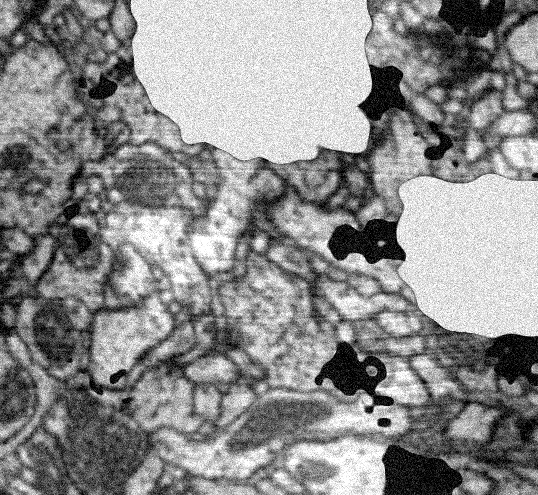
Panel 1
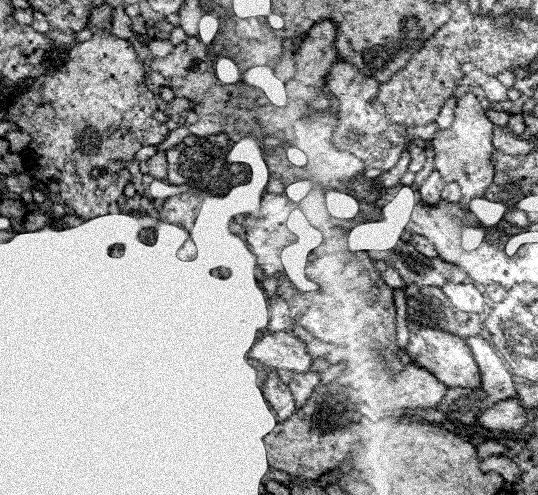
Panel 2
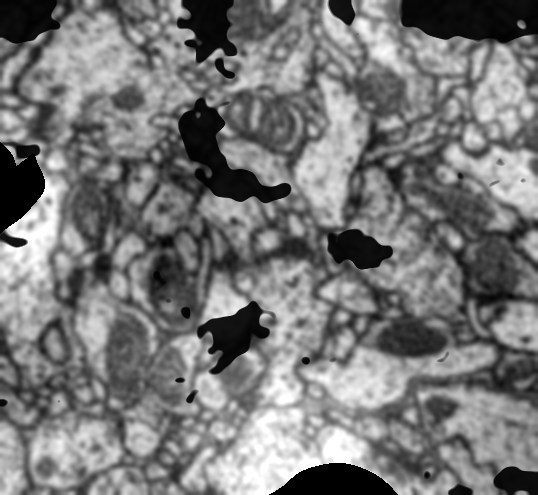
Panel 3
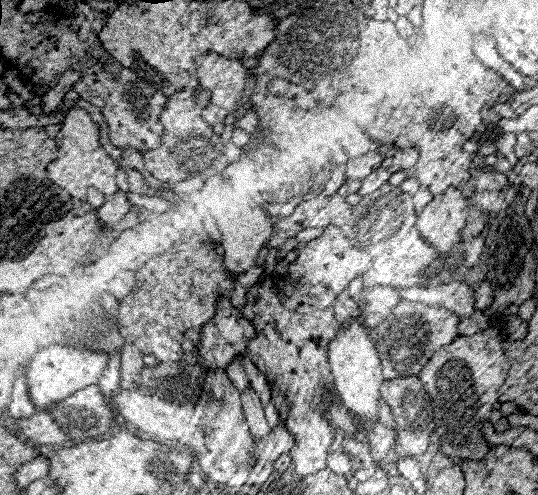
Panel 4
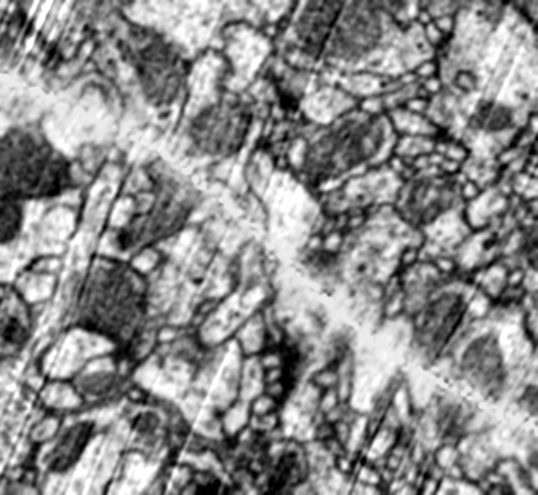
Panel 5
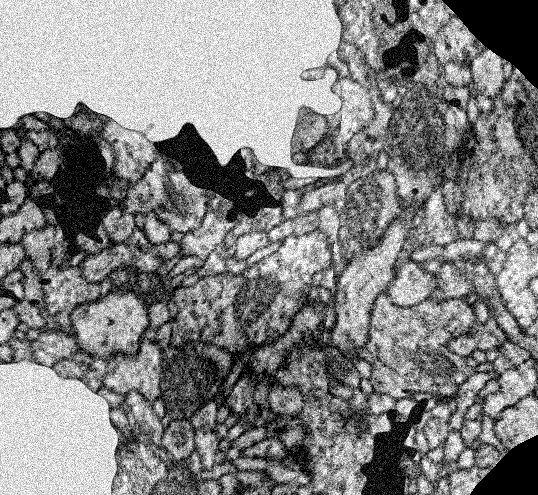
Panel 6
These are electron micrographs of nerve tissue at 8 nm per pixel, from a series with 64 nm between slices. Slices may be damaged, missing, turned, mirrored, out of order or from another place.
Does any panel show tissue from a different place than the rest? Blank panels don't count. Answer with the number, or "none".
6

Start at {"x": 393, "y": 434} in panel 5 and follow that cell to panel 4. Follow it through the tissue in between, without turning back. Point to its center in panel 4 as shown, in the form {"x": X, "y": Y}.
{"x": 371, "y": 488}

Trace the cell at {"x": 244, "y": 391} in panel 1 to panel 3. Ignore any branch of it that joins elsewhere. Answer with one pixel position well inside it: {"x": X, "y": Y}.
{"x": 361, "y": 322}

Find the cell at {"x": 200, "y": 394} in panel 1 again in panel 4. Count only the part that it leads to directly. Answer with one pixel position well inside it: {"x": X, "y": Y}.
{"x": 253, "y": 412}

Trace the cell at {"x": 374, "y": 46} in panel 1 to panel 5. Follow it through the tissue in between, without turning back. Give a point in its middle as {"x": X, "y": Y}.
{"x": 64, "y": 7}

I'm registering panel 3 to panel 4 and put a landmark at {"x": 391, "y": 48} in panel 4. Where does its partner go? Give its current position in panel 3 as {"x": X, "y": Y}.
{"x": 168, "y": 48}

